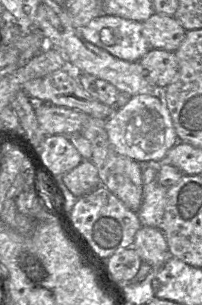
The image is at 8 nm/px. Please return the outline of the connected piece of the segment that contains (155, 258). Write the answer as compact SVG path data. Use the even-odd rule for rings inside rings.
M141 226L135 234L134 242L131 247L137 251L142 262L148 263L153 269L161 268L171 257L164 233L159 228Z

